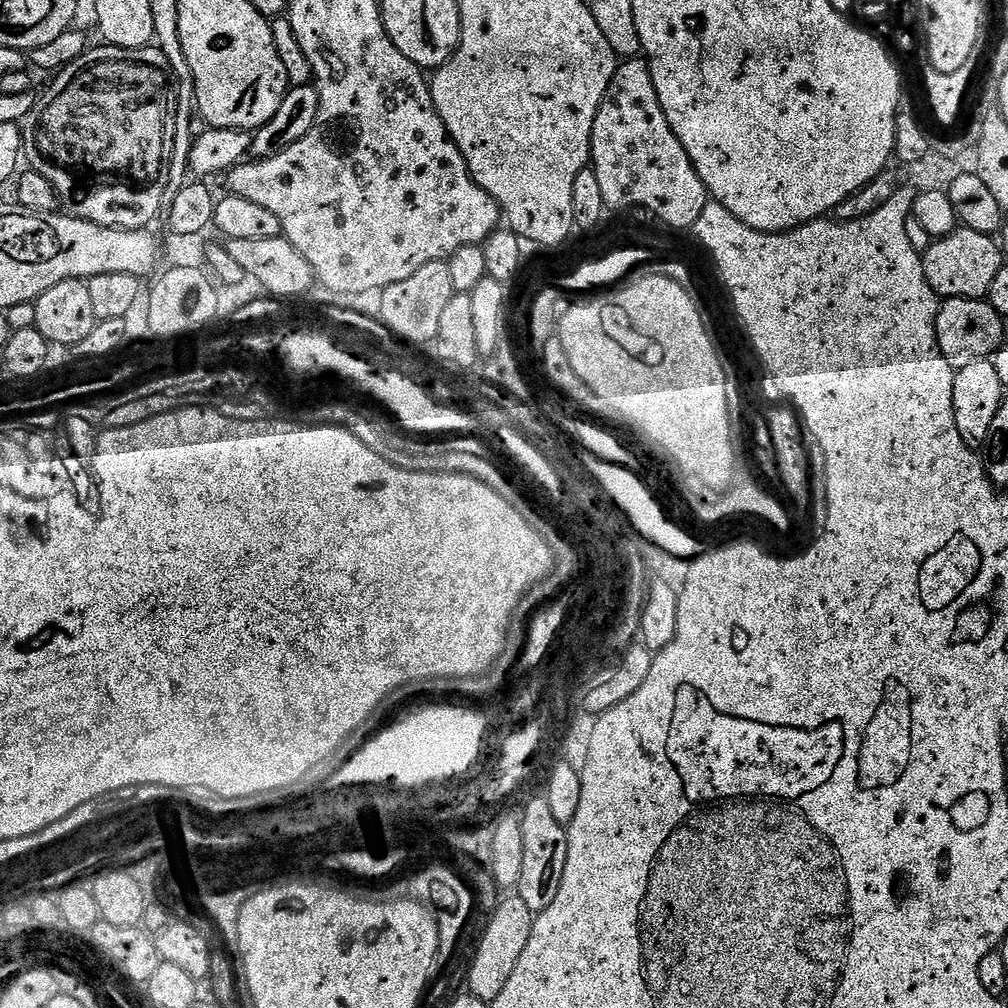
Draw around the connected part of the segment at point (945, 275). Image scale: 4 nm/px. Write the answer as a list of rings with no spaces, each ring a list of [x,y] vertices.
[[[963,226],[948,236],[933,239],[922,259],[926,282],[930,282],[937,297],[963,300],[984,300],[990,290],[990,282],[994,282],[998,270],[1006,266],[1005,253],[989,233]]]

